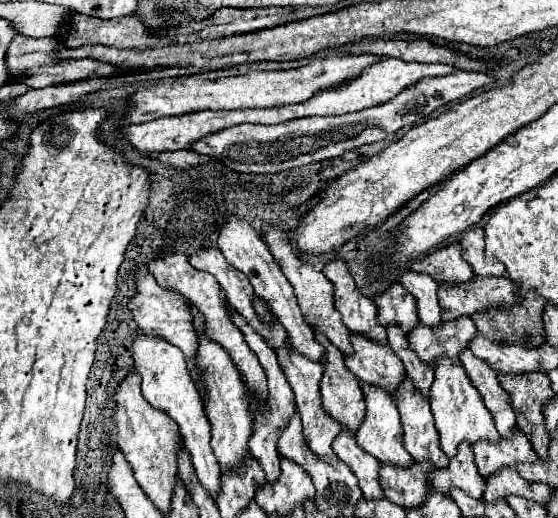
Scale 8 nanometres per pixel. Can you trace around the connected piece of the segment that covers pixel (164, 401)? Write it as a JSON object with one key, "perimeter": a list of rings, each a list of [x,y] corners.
{"perimeter":[[[140,336],[134,342],[134,366],[136,372],[142,376],[142,396],[150,402],[150,406],[164,410],[178,424],[182,444],[190,454],[196,476],[200,484],[208,490],[208,494],[216,500],[220,494],[222,472],[218,470],[218,462],[214,462],[214,454],[210,450],[210,422],[204,414],[198,390],[194,382],[190,382],[190,374],[186,374],[186,360],[182,358],[182,350],[170,346],[168,342],[158,342],[156,338]]]}

